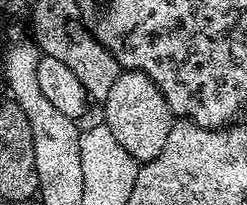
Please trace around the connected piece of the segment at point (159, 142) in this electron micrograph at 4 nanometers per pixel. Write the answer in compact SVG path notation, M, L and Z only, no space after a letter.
M121 71L110 95L102 102L104 109L103 124L118 139L118 143L134 158L137 163L156 161L166 143L166 135L174 124L173 114L160 89L144 73Z

